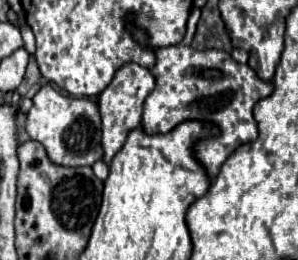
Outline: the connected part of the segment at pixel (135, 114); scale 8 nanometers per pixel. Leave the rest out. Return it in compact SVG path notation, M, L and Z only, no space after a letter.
M125 63L115 71L113 81L99 93L99 109L101 109L101 119L103 119L103 149L105 149L103 161L105 163L109 163L113 155L121 149L121 145L127 139L127 133L135 129L137 125L141 125L143 103L147 95L153 91L153 87L155 87L155 77L147 67L141 67L137 63Z

